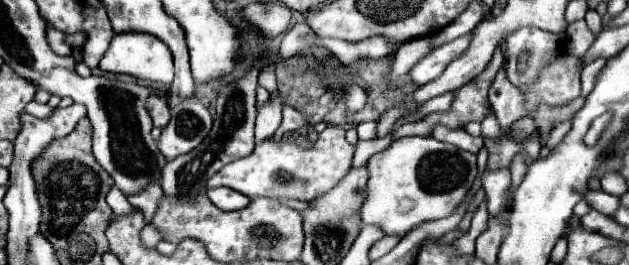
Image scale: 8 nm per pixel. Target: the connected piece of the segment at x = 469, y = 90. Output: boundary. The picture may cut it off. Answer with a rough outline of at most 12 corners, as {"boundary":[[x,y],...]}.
{"boundary":[[503,52],[473,82],[455,90],[447,112],[401,126],[395,138],[429,136],[435,124],[465,128],[489,112],[487,90],[501,66]]}

